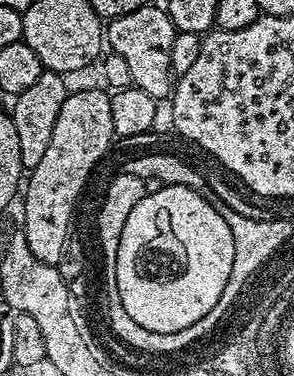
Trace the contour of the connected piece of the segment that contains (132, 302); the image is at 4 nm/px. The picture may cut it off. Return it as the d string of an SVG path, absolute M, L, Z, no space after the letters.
M162 185L152 188L152 191L144 192L141 203L129 211L129 220L125 222L125 231L121 231L121 243L117 251L117 271L119 276L119 289L123 289L123 305L127 305L127 310L131 312L131 317L135 321L140 321L142 325L147 325L147 329L183 329L183 325L191 325L195 317L207 313L211 305L215 302L215 297L219 297L219 289L223 289L223 281L227 281L227 269L233 269L234 239L233 231L229 229L228 223L221 214L211 206L211 203L201 197L196 191L189 187L179 185Z

